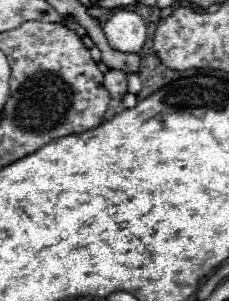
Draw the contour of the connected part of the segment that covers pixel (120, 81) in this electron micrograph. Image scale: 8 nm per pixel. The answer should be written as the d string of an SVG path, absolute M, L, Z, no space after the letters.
M108 70L104 74L104 86L112 96L112 102L104 114L104 120L110 120L122 110L122 98L126 94L126 74L122 70Z

